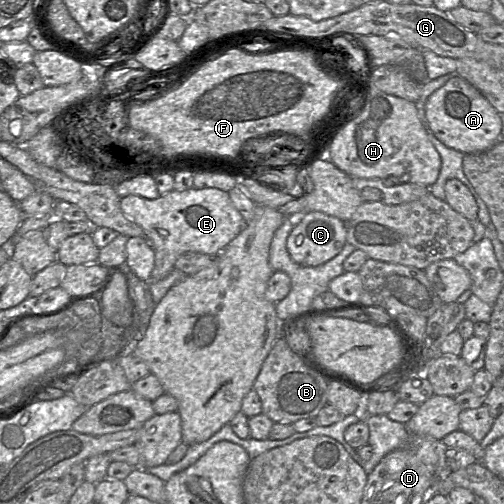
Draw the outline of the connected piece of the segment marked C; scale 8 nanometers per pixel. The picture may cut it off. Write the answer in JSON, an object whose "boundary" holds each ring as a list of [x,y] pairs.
{"boundary":[[[304,212],[297,217],[286,249],[290,257],[302,266],[319,266],[341,252],[346,241],[344,221],[323,212]]]}

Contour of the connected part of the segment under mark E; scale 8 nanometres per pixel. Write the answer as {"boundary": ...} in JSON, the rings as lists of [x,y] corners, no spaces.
{"boundary":[[[217,188],[172,190],[156,199],[127,195],[120,199],[120,208],[124,215],[144,230],[145,239],[154,250],[155,261],[150,281],[167,277],[174,269],[177,258],[185,252],[217,255],[246,224],[232,204],[228,192]]]}

